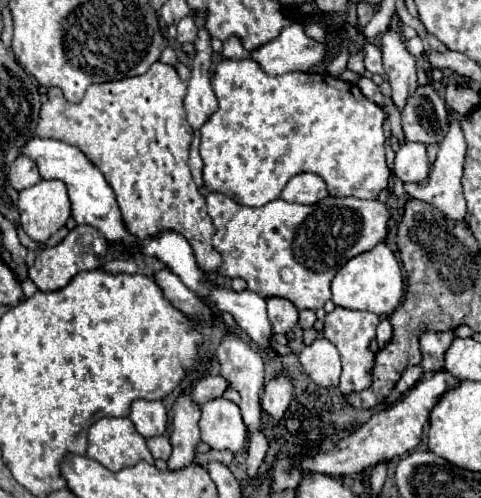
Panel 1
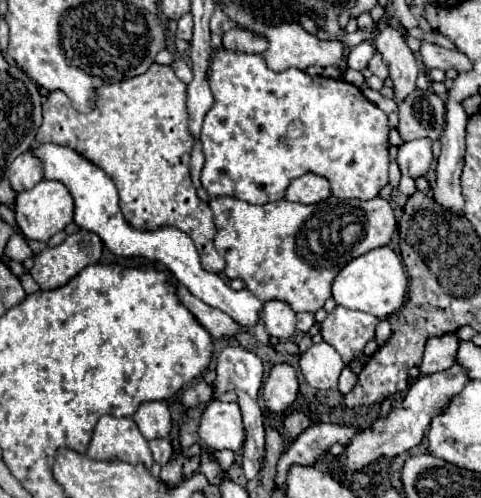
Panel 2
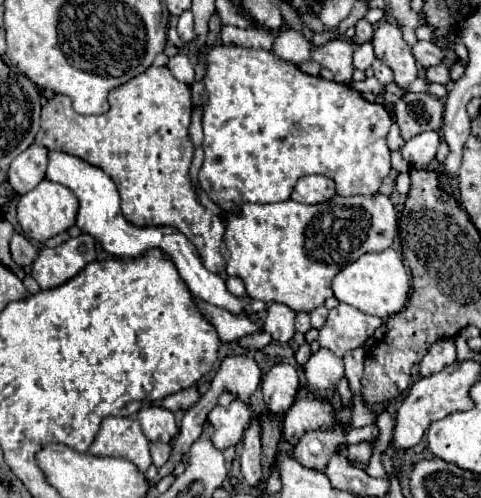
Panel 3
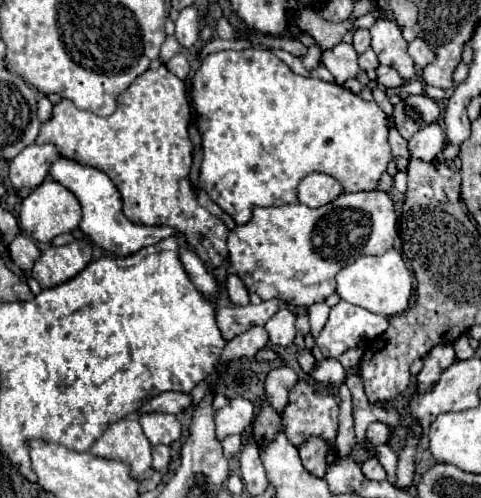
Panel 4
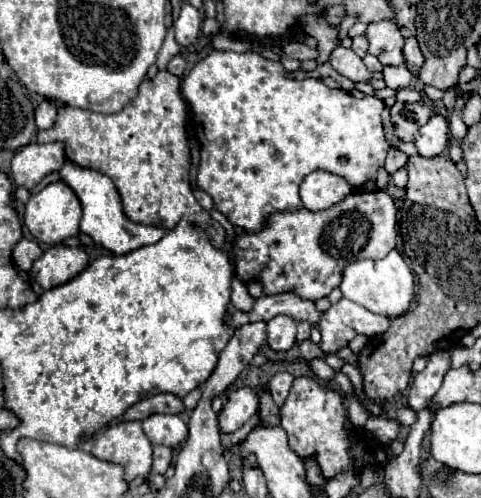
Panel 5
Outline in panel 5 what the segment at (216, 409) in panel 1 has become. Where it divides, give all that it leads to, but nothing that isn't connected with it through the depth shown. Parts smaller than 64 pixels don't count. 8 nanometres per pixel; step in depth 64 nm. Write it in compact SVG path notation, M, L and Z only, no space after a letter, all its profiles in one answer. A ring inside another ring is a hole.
M242 386L242 388L228 394L228 402L222 406L220 416L218 416L220 430L232 434L238 428L242 428L256 412L258 412L256 390L252 390L248 386Z

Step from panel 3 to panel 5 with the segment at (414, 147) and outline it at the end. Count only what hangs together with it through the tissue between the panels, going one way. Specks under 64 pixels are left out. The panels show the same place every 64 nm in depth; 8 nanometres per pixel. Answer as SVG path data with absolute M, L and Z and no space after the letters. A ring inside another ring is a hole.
M434 114L416 134L414 144L426 158L446 152L448 146L448 120L442 114Z

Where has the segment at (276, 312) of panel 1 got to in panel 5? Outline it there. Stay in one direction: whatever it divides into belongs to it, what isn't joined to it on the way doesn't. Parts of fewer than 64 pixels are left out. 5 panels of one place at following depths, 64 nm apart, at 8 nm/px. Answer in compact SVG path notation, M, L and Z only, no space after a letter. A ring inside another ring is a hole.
M276 316L268 322L268 346L276 352L290 350L296 342L296 322L290 316Z

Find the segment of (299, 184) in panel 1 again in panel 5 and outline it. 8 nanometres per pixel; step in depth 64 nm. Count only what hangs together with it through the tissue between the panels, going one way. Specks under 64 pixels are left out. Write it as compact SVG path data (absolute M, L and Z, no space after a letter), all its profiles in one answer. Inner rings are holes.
M326 170L308 174L300 186L300 198L310 212L320 212L344 200L354 188L342 178Z

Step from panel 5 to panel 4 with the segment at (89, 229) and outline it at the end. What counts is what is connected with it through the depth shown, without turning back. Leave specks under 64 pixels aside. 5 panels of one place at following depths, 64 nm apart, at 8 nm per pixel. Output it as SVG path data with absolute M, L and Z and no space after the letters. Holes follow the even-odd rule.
M60 158L58 162L54 162L50 174L56 182L60 182L68 190L72 190L74 196L78 198L78 202L82 206L80 230L86 236L90 236L94 244L98 244L100 248L112 252L114 256L130 256L130 254L138 252L144 246L158 244L160 240L170 238L170 236L176 234L176 230L170 228L170 226L142 226L142 224L130 222L122 214L122 200L120 200L120 194L118 194L114 182L104 172L100 172L98 168L82 166L74 160Z

